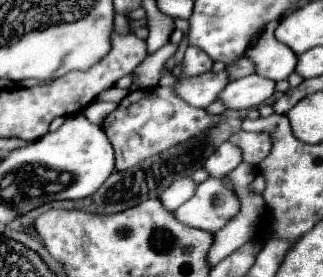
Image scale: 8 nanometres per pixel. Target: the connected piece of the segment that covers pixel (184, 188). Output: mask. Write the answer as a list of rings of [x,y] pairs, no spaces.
[[[182,177],[178,181],[174,181],[168,189],[164,189],[158,199],[162,203],[162,207],[166,207],[166,211],[174,211],[176,207],[180,207],[184,201],[188,201],[192,197],[196,189],[196,183],[188,177]]]

